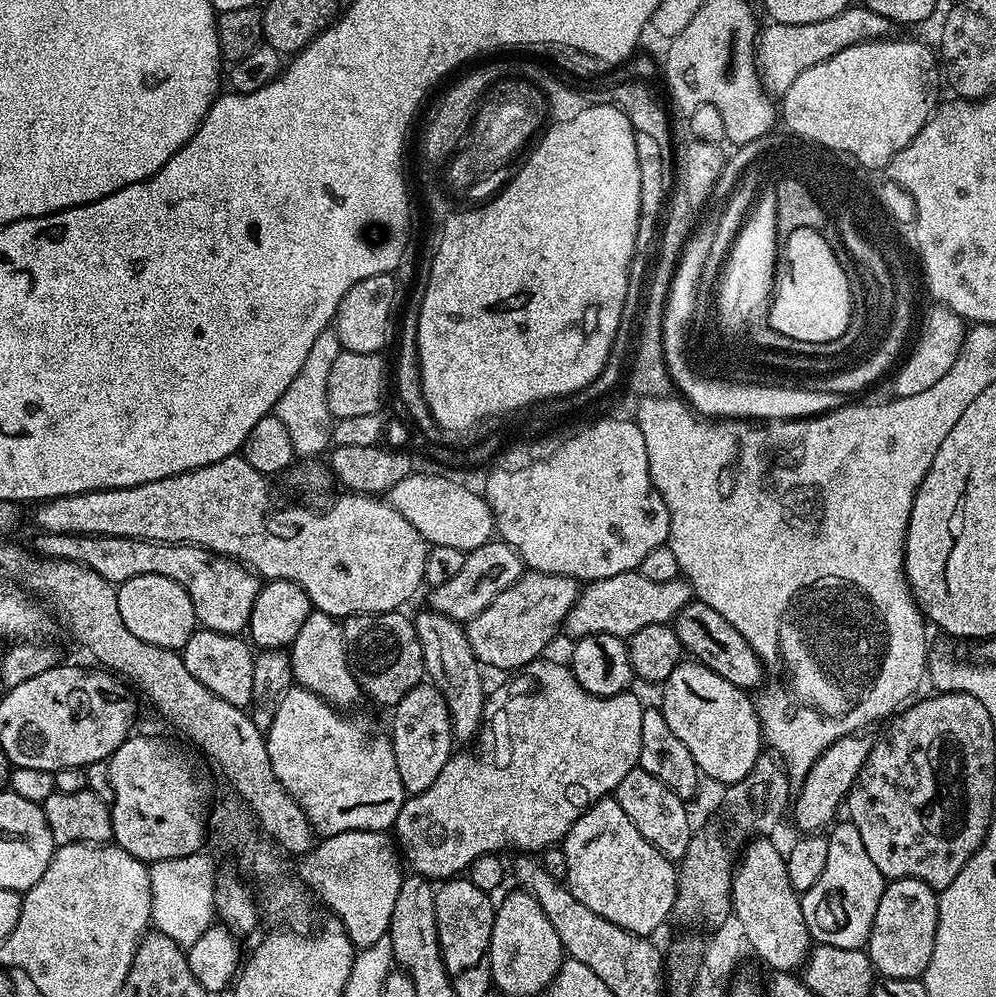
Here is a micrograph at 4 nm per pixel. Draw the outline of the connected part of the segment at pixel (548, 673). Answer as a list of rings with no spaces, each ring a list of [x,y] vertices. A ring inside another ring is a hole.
[[[541,658],[532,664],[527,664],[524,669],[517,671],[511,677],[509,684],[501,688],[491,689],[490,695],[484,702],[484,721],[480,723],[480,734],[478,743],[475,745],[476,756],[472,752],[457,751],[442,766],[442,774],[434,778],[434,783],[427,790],[422,790],[417,796],[408,796],[404,801],[402,810],[398,810],[398,818],[394,825],[394,840],[406,861],[407,867],[415,875],[423,876],[432,882],[443,882],[459,877],[468,869],[470,862],[479,856],[490,856],[503,853],[503,848],[517,848],[515,851],[520,854],[540,854],[545,850],[559,845],[564,835],[582,818],[582,814],[590,806],[594,806],[600,800],[611,797],[615,793],[618,782],[630,774],[632,768],[637,767],[640,762],[640,751],[642,750],[642,714],[646,707],[635,696],[632,690],[619,692],[613,696],[595,696],[582,686],[574,678],[571,667],[567,663],[559,664],[556,660]]]

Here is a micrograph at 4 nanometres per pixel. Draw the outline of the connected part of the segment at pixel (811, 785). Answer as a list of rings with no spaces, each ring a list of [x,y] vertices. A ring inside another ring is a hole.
[[[857,734],[838,738],[828,749],[823,752],[814,762],[814,766],[806,774],[806,778],[799,781],[798,791],[794,796],[794,803],[790,808],[790,816],[796,819],[796,824],[804,834],[816,834],[827,829],[837,819],[836,811],[841,811],[842,805],[847,801],[848,791],[858,778],[866,758],[873,746],[867,735]],[[836,816],[836,817],[835,817]],[[825,827],[825,828],[824,828]]]

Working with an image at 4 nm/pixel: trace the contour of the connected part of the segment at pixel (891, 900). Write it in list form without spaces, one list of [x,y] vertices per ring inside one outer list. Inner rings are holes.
[[[902,878],[885,883],[866,945],[872,966],[881,977],[907,980],[923,977],[926,966],[930,966],[930,954],[934,954],[939,905],[937,893],[926,882]]]

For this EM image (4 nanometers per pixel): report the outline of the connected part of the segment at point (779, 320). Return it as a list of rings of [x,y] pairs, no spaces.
[[[793,228],[782,240],[782,264],[784,273],[778,276],[774,295],[767,309],[768,326],[778,335],[789,336],[798,342],[826,343],[839,338],[847,330],[852,318],[852,292],[849,273],[844,273],[844,264],[835,257],[831,244],[823,232],[810,228]]]

